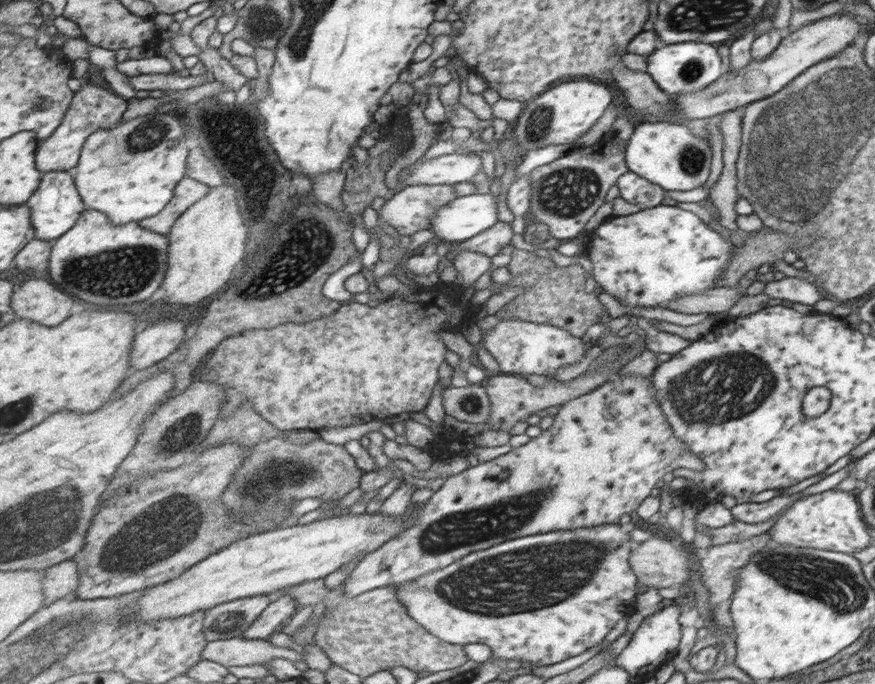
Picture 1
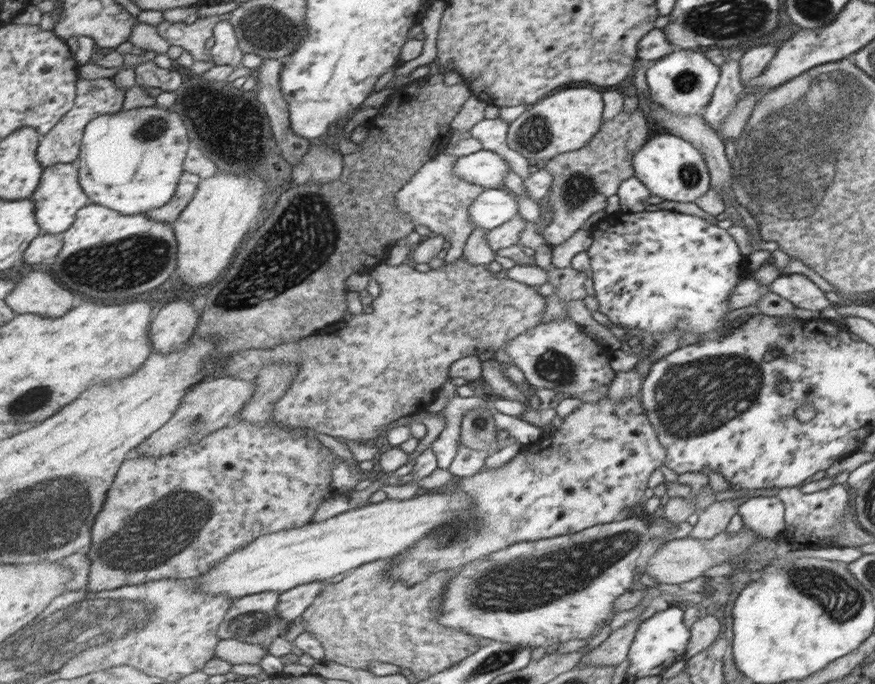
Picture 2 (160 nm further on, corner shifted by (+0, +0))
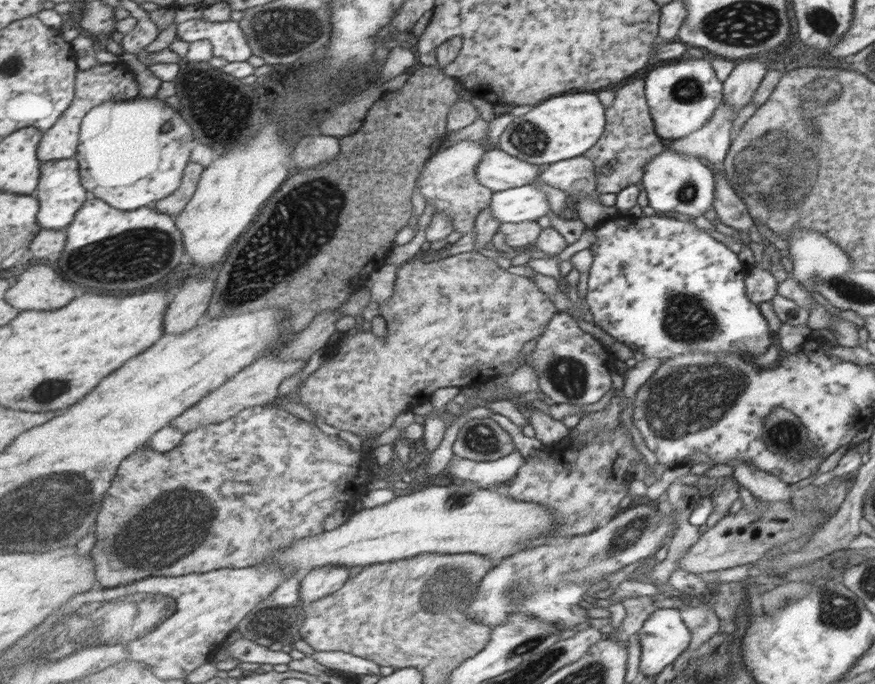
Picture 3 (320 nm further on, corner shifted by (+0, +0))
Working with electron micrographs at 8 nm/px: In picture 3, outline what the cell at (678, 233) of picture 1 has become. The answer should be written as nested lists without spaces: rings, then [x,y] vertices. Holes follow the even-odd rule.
[[[657,213],[647,217],[614,217],[602,223],[596,233],[597,242],[592,246],[594,263],[589,270],[585,297],[595,324],[631,351],[662,360],[695,350],[740,353],[754,360],[771,344],[767,322],[746,295],[739,258],[721,242],[697,229],[691,220],[679,222]]]

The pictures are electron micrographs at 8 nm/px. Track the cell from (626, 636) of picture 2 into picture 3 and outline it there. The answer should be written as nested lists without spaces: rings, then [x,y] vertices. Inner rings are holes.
[[[631,596],[620,600],[624,605],[625,617],[618,627],[607,628],[609,636],[626,642],[631,634],[641,628],[643,621],[657,608],[653,605],[654,598],[650,596]]]

